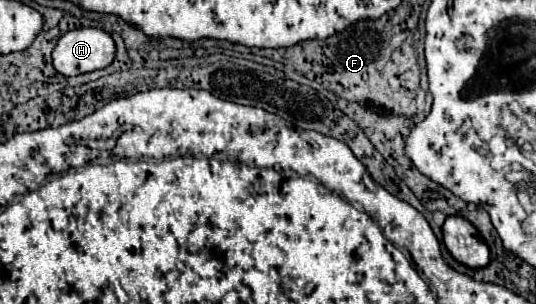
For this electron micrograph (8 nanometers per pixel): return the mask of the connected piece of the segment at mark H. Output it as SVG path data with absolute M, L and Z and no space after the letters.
M98 28L66 32L52 50L54 70L64 76L78 76L106 68L114 60L114 40Z

